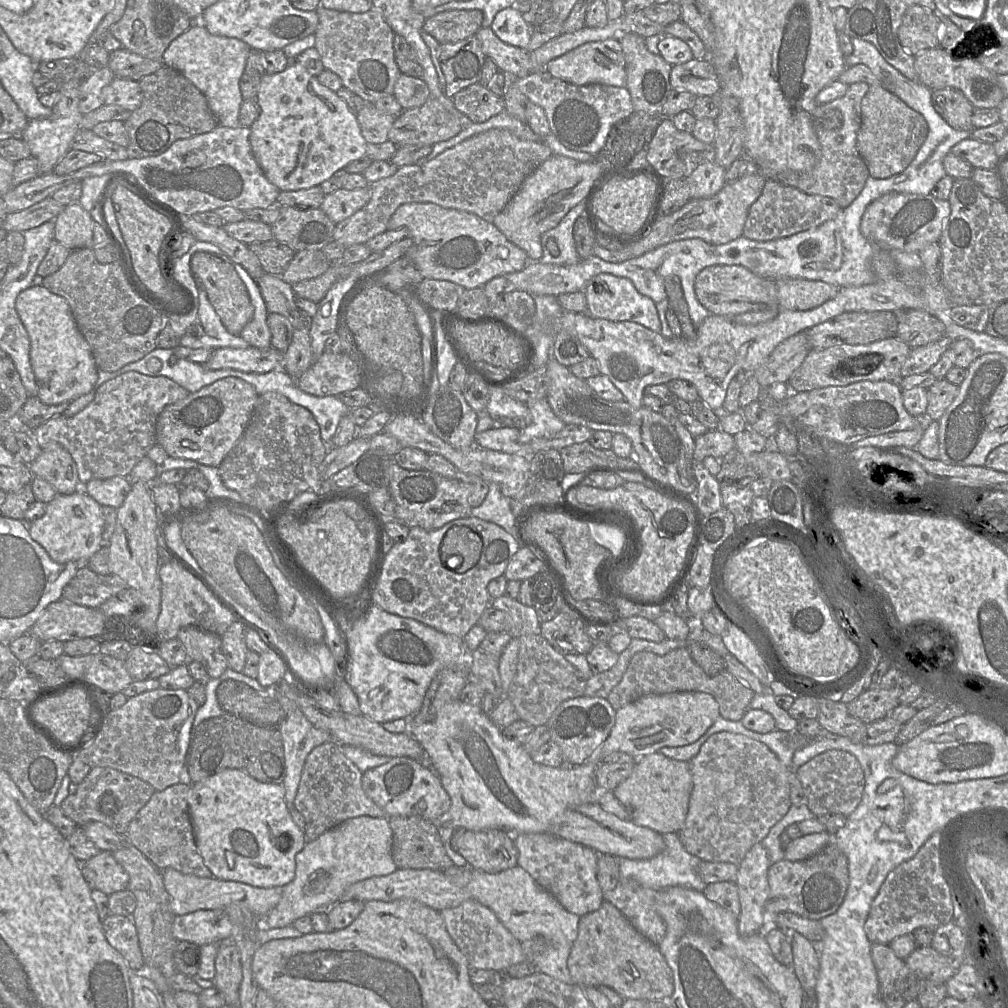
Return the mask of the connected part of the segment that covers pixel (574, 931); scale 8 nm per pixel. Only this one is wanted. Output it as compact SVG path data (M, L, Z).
M519 865L490 874L473 867L463 867L465 870L455 875L446 875L444 871L432 869L397 869L385 876L367 878L349 885L338 902L359 900L363 902L379 900L391 902L398 899L412 899L419 901L437 911L454 908L468 899L474 899L491 909L505 928L521 943L536 936L543 937L549 944L548 948L536 956L532 962L536 972L549 975L566 984L574 984L567 967L567 960L574 941L578 935L578 922L580 916L568 912L559 901L547 890L542 888L533 877Z

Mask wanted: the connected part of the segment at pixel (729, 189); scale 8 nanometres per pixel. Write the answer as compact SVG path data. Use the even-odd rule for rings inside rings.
M757 172L734 182L725 183L714 196L701 199L691 198L676 212L661 216L645 236L623 244L619 250L609 250L596 243L593 255L608 262L619 263L677 240L699 238L715 245L728 243L742 235L749 208L760 196L765 180L764 176Z

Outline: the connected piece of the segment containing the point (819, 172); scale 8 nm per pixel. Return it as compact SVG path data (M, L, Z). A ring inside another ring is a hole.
M856 82L848 85L843 97L817 105L813 112L813 128L821 147L819 161L808 173L781 172L774 179L806 194L830 197L842 209L849 206L861 193L870 176L857 149L857 135L862 122L861 102L868 90L867 83Z

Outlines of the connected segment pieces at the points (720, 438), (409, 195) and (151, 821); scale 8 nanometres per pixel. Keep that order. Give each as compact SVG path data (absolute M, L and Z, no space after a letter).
M711 429L695 438L693 460L702 462L707 456L724 459L733 451L735 451L734 436L721 429Z
M496 128L474 135L445 150L432 160L399 167L391 176L370 183L369 202L350 217L336 224L332 240L346 248L354 244L365 244L374 236L385 232L392 214L399 206L406 203L434 203L443 208L476 214L487 222L493 223L495 216L505 208L525 178L551 155L552 151L546 143L520 139L506 129Z
M177 783L155 791L130 822L125 839L140 850L160 870L174 868L184 874L214 877L198 851L189 814L191 784Z

